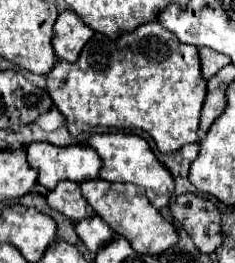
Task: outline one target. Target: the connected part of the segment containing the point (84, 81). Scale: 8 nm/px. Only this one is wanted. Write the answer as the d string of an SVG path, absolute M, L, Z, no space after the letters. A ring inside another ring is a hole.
M151 21L133 33L123 33L119 41L95 33L75 63L63 59L55 63L47 75L47 93L65 115L71 135L93 127L143 129L153 137L161 153L173 153L185 143L199 141L199 111L207 83L199 73L197 47L181 43L159 21Z

